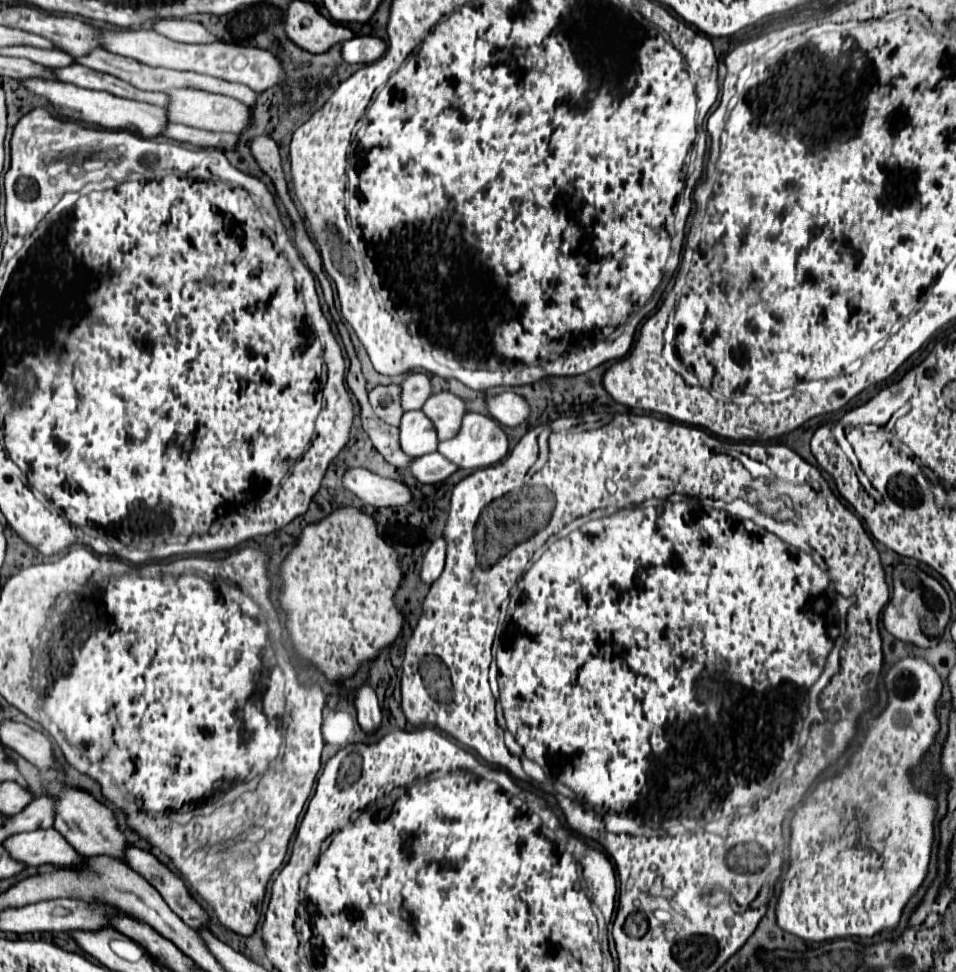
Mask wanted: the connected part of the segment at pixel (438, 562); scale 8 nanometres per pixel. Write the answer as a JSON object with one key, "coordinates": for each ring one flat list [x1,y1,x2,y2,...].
{"coordinates":[[438,538,430,548,428,552,424,554,424,560,422,560,422,570,420,570,420,580,422,584,430,586,442,572,444,568,444,558,446,558,446,544,442,538]]}

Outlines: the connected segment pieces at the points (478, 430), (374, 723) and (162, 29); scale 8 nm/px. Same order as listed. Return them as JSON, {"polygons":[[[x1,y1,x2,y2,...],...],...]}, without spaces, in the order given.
{"polygons":[[[468,412,462,418,462,426,458,430,458,434,450,440,438,442,438,452,448,458,452,464,456,464,460,470,478,470,478,468,486,468,492,466,496,462,500,462,506,452,508,452,508,438,502,432,500,424,494,422,494,418,488,418,484,414,476,414,476,412]],[[360,682,356,686,354,706,356,706,356,712,358,712,358,724,362,726,362,730,374,732,380,726,382,712,380,712,380,706,378,706,376,692,372,690,372,686,368,682]],[[156,20,152,24,152,30,170,40,186,44,206,44,216,40,200,22,190,22,190,20]]]}

